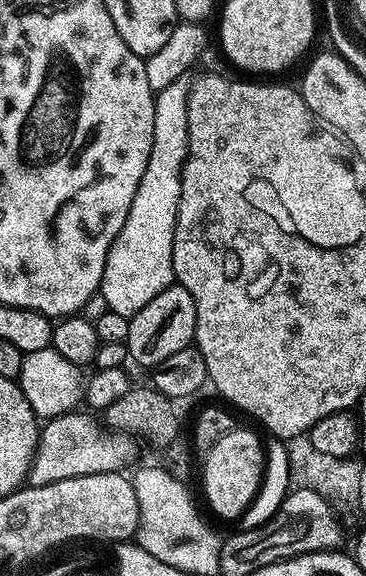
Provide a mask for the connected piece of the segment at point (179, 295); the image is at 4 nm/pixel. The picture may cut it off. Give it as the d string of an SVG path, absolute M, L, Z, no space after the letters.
M179 285L168 286L151 300L144 308L139 308L129 319L127 340L124 342L129 350L129 357L141 366L152 368L163 364L174 352L194 345L197 336L197 317L195 316L195 300L191 300L191 292Z

